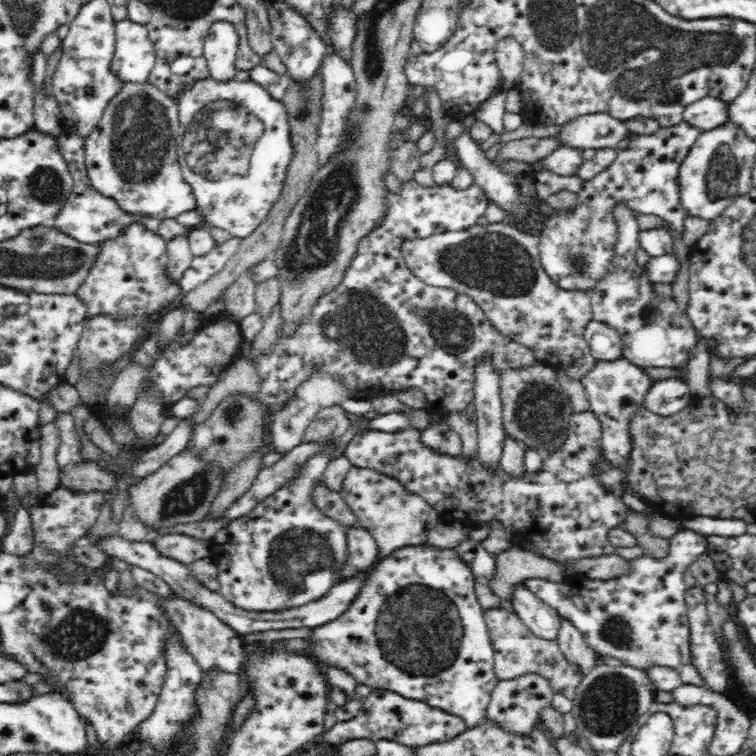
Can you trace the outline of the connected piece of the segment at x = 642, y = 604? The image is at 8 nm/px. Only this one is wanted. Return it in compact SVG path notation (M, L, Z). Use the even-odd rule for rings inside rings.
M680 529L668 541L670 552L666 558L656 559L646 554L632 558L629 560L630 570L610 580L586 578L580 584L567 586L565 583L558 584L536 577L524 580L521 584L530 589L542 602L558 611L561 619L568 619L598 656L610 656L619 660L622 665L639 669L656 664L678 670L683 664L691 663L689 620L685 603L688 588L684 573L688 566L707 550L707 540L702 533Z

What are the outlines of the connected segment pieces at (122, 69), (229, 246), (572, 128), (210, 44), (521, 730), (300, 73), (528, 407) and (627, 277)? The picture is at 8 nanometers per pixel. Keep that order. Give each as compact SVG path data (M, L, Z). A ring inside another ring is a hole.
M128 18L116 21L115 50L111 60L112 72L123 82L146 82L155 60L156 53L146 25L136 24Z
M232 237L225 243L216 245L208 254L193 257L190 268L184 272L178 284L184 291L189 291L212 278L237 253L240 241L238 237Z
M590 113L567 122L556 137L564 145L583 152L586 149L616 149L629 134L625 121L606 113Z
M220 21L212 24L205 36L203 55L212 79L229 81L235 76L238 62L239 36L232 23Z
M536 673L522 675L512 680L498 681L491 694L487 718L492 720L492 724L496 724L496 727L504 728L504 731L520 736L529 735L539 719L540 711L551 706L554 694L555 692L550 689L550 683Z
M270 2L267 11L271 24L272 44L274 50L280 56L282 62L287 66L287 73L292 80L304 82L310 80L312 74L321 66L323 57L330 49L324 45L318 37L318 33L310 27L310 24L302 16L291 10L284 2Z
M538 362L530 368L506 370L500 378L500 400L502 402L503 427L506 434L516 441L522 442L526 447L540 453L544 449L552 452L563 444L569 432L570 420L574 414L569 398L562 391L557 374L559 370L551 367L550 364Z
M617 203L612 208L612 215L615 216L616 226L618 226L618 240L614 246L614 256L608 264L607 272L603 278L596 283L588 293L592 301L592 310L594 310L593 319L595 321L607 324L621 335L622 349L624 349L624 358L632 364L642 368L676 368L679 369L688 361L689 353L699 339L694 326L690 322L687 314L684 314L673 300L658 299L655 294L655 288L650 284L638 286L640 278L644 282L650 282L647 269L638 266L636 263L636 250L638 250L638 234L641 232L638 227L636 217L631 214L625 203Z

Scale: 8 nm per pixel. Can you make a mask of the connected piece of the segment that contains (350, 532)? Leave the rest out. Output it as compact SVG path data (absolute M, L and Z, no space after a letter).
M362 527L347 528L349 555L345 565L339 570L341 576L350 579L356 572L364 571L376 563L379 550L375 538Z

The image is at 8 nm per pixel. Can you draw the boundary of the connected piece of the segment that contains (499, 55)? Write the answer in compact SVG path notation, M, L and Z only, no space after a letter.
M510 37L500 39L496 43L494 54L503 78L504 88L516 87L518 78L522 74L522 62L525 56L523 46Z

